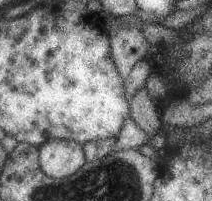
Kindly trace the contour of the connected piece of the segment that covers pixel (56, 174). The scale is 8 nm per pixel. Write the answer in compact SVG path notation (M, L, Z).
M53 139L40 147L41 166L53 178L65 178L86 163L84 146L70 140Z

